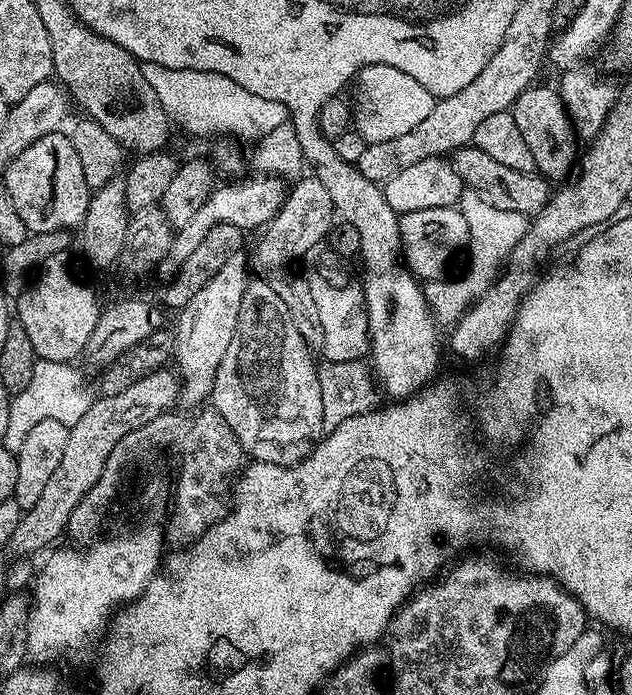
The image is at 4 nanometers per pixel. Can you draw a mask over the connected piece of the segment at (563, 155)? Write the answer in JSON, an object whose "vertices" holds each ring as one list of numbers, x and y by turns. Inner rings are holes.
{"vertices":[[531,86,525,89,512,104,510,111,514,123,518,126,518,131,522,133,522,139,526,141,526,147,530,149,534,158,536,172,553,181,554,179,563,181,565,179,563,176,568,171,569,173,573,171,574,161,577,159,578,136,572,127,568,112,564,109,563,102,560,101,559,93,553,87,552,89,538,87],[572,159,574,159,573,164]]}

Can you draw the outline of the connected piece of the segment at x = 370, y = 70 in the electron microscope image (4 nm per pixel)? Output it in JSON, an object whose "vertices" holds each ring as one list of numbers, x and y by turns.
{"vertices":[[385,64,366,66,356,73,355,88,356,100,351,101,352,122,355,132,368,144,387,142,409,133,429,117,434,105,430,90,421,86,418,78,410,78,410,74,402,74,402,70]]}

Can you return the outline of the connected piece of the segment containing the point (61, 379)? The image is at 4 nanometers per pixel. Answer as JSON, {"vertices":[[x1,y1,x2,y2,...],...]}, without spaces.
{"vertices":[[37,359,34,366,34,374,30,374,30,383,26,390,15,393,8,401,8,417,6,418,6,434,2,437,3,447,11,452,17,452,22,446,26,434,37,422,46,422,51,418,53,422,62,422,71,425,90,410,94,399,93,393,88,393,84,382,80,378,80,372,75,363,50,362,49,360]]}

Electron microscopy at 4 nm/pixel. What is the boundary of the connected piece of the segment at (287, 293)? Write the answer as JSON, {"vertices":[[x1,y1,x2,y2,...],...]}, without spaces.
{"vertices":[[315,174,299,177,287,191,284,204,276,216,261,233,262,238,257,244,254,254,250,256,253,271,264,279,278,298,282,299,290,313,291,321,302,334,309,349,323,349,325,335,322,322,315,305,314,294,310,291,309,279,296,276,289,272,290,266,300,257,306,255,314,246,322,244,335,221,335,208,330,201,326,186]]}

